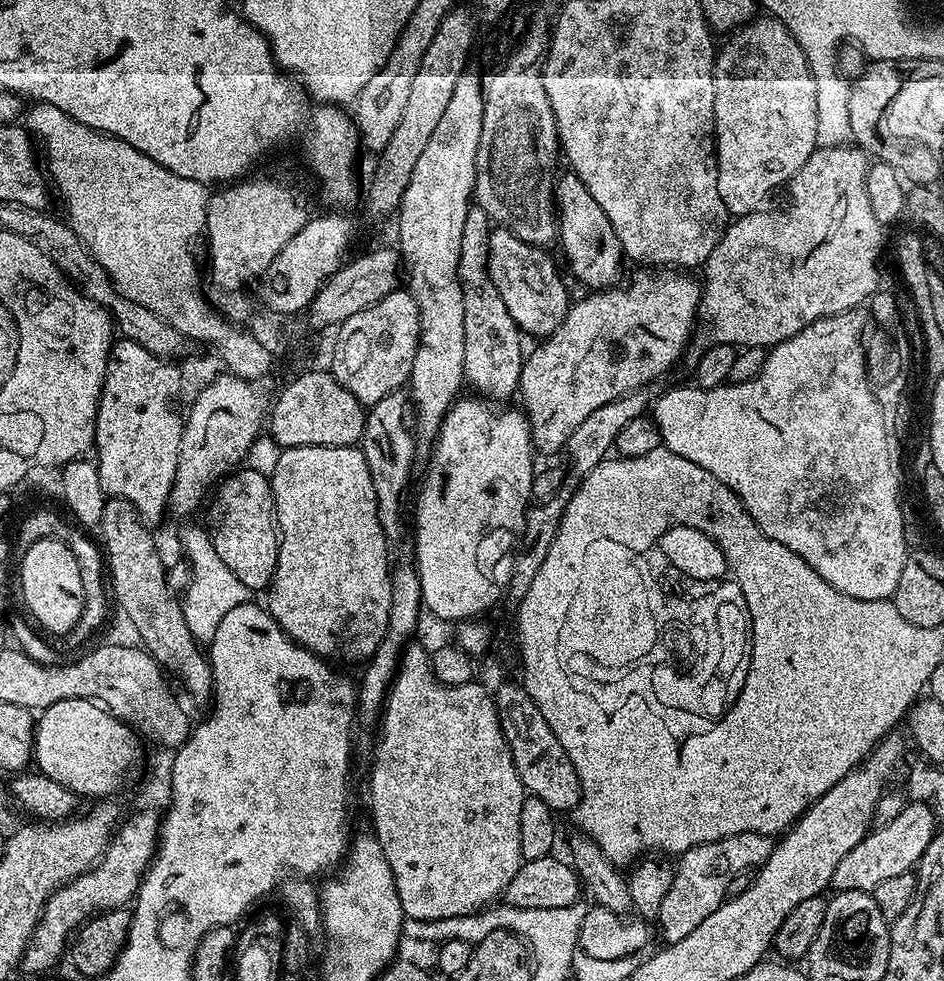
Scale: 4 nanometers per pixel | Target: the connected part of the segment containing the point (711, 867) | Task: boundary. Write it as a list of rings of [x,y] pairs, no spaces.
[[[743,832],[727,836],[714,842],[694,846],[679,853],[680,860],[674,864],[675,872],[668,892],[662,898],[658,911],[660,932],[664,935],[665,945],[682,942],[693,933],[714,910],[718,910],[728,896],[728,887],[733,878],[749,870],[759,869],[767,862],[774,847],[773,837],[757,832]]]

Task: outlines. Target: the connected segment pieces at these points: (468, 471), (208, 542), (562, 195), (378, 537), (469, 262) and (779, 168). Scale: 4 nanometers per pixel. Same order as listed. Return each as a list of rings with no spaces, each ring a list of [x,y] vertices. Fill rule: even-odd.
[[[465,398],[457,399],[456,403],[453,404],[452,408],[446,414],[446,418],[442,422],[442,426],[440,427],[440,432],[437,434],[434,447],[436,449],[432,452],[432,461],[428,464],[428,473],[424,476],[424,485],[420,488],[420,497],[416,500],[416,560],[415,563],[418,565],[418,571],[420,573],[420,589],[422,590],[422,594],[424,595],[424,603],[423,607],[425,609],[428,608],[432,612],[436,612],[436,616],[440,620],[452,620],[451,622],[459,622],[462,620],[471,620],[473,618],[483,617],[484,612],[488,612],[492,607],[495,606],[496,603],[499,602],[500,596],[502,600],[502,585],[507,582],[512,576],[512,562],[513,562],[513,553],[517,551],[518,548],[518,537],[521,532],[524,530],[524,517],[530,507],[530,501],[532,500],[532,478],[534,475],[534,467],[532,468],[532,456],[534,457],[534,445],[532,442],[532,427],[528,425],[528,418],[524,415],[523,411],[519,407],[516,408],[508,408],[505,412],[499,412],[497,405],[492,402],[485,402],[480,398],[472,398],[476,400],[464,400]]]
[[[203,527],[182,529],[180,544],[184,547],[183,559],[191,572],[188,587],[182,592],[186,626],[190,626],[190,634],[194,634],[196,640],[211,642],[214,634],[218,634],[222,618],[226,618],[226,614],[230,614],[234,606],[249,603],[250,593],[246,586],[242,586],[242,582],[238,582],[238,577],[225,566],[222,558],[218,558],[212,539]]]
[[[568,170],[557,179],[554,189],[556,211],[558,213],[558,244],[564,247],[564,256],[568,259],[568,268],[592,290],[615,288],[621,283],[620,260],[625,259],[618,234],[606,218],[606,210],[594,202],[590,190],[578,178],[575,172]]]
[[[298,446],[283,449],[278,458],[278,466],[274,466],[271,477],[272,497],[276,503],[276,523],[280,533],[280,549],[278,562],[272,575],[272,582],[267,589],[266,607],[268,613],[276,619],[278,626],[295,642],[308,648],[321,658],[332,658],[337,652],[348,660],[367,662],[378,650],[380,643],[386,638],[386,630],[390,622],[390,598],[392,597],[392,573],[388,564],[388,547],[390,541],[384,535],[382,522],[378,518],[378,502],[374,494],[374,482],[370,482],[370,466],[366,466],[366,458],[359,447],[331,448],[330,446]]]
[[[479,206],[468,209],[466,223],[462,226],[458,278],[462,286],[462,331],[466,334],[464,383],[476,391],[473,393],[492,402],[501,402],[517,395],[526,348],[520,345],[520,328],[514,318],[510,318],[510,310],[506,310],[506,302],[502,302],[502,294],[498,294],[498,286],[494,286],[488,273],[493,227],[492,221]]]
[[[761,15],[744,27],[735,29],[725,40],[728,41],[721,48],[719,45],[714,56],[718,194],[733,217],[749,216],[763,205],[760,203],[779,184],[780,187],[787,185],[794,173],[810,158],[810,154],[816,151],[816,83],[806,62],[806,54],[798,46],[788,27],[775,16]]]

